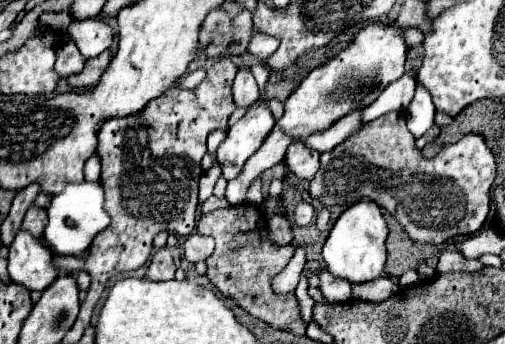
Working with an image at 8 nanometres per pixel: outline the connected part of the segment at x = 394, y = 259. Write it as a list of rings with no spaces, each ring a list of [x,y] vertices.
[[[385,212],[385,220],[389,224],[387,264],[385,264],[387,276],[401,276],[403,272],[415,268],[421,260],[427,260],[429,256],[441,252],[441,246],[411,240],[403,226],[389,212]]]

